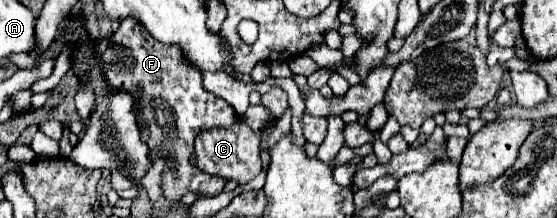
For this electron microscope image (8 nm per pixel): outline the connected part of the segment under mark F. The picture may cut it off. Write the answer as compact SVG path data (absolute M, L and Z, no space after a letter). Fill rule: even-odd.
M127 16L109 38L109 48L103 54L103 72L113 90L135 92L139 86L143 88L139 110L145 116L145 128L141 138L151 146L151 158L155 160L157 152L161 152L163 158L169 160L171 150L175 152L177 172L165 168L163 196L169 202L177 202L187 192L199 192L205 198L217 196L223 190L225 180L203 174L189 164L189 156L193 152L193 140L201 128L229 126L235 120L235 110L223 98L217 98L201 86L201 74L197 68L183 64L181 50L173 44L161 44L147 34L135 16Z

